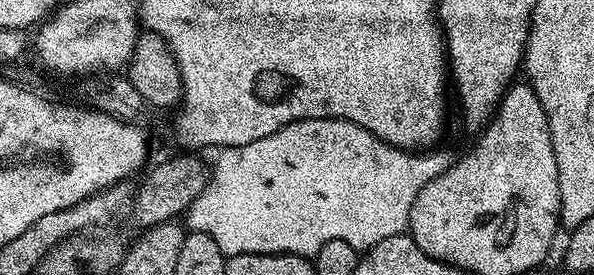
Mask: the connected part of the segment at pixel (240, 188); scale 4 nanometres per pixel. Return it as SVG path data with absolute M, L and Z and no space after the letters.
M298 120L292 124L286 124L281 130L269 134L265 138L257 138L257 142L249 142L245 146L225 148L218 153L219 161L213 164L209 172L209 179L205 190L191 203L185 213L185 224L192 232L209 234L217 246L221 246L224 256L230 258L237 254L275 254L276 252L288 252L294 256L306 256L314 258L317 250L325 246L325 242L340 240L349 242L349 246L366 250L377 246L377 242L385 242L385 238L402 236L408 231L409 210L413 210L413 202L417 202L417 194L433 178L441 175L445 169L450 168L453 160L440 150L431 150L426 154L420 154L415 150L395 148L392 144L386 144L381 138L377 138L369 130L365 130L360 124L354 124L348 120Z

